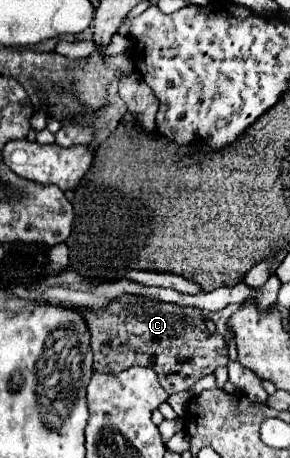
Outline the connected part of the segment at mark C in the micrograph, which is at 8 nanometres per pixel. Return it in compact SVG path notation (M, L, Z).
M124 296L114 300L106 310L100 310L98 314L86 308L76 308L84 314L90 334L92 334L92 352L94 352L94 370L99 373L118 374L132 366L148 366L154 368L162 388L168 392L178 390L190 390L194 382L198 382L202 376L212 374L218 366L228 364L228 346L226 338L220 334L208 334L204 332L204 318L202 314L196 314L192 308L180 308L170 306L160 300L144 298L144 296Z

